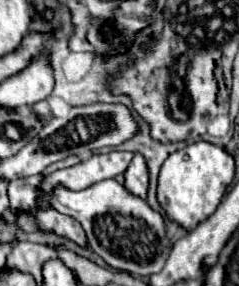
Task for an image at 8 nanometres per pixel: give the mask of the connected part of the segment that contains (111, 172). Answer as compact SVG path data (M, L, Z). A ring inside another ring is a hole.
M111 151L107 155L93 155L89 161L79 163L69 169L55 171L45 177L41 183L41 191L47 195L53 195L57 187L65 187L69 191L83 191L103 179L115 179L117 175L123 175L133 159L133 153L125 151Z

